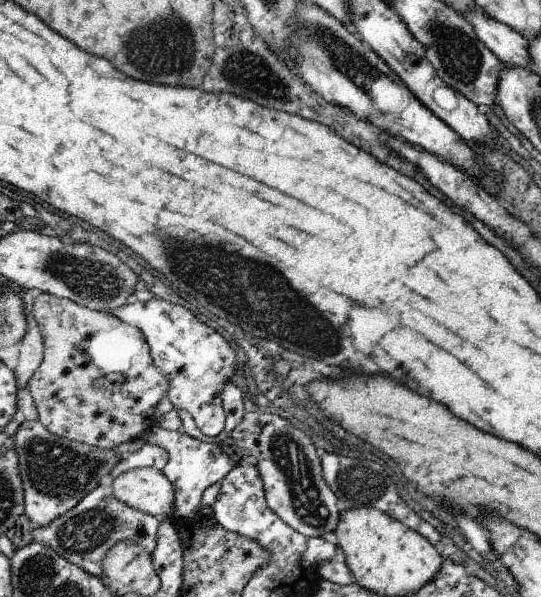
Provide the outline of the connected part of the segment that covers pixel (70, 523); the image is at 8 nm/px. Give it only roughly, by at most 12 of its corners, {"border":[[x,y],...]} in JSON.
{"border":[[103,481],[34,541],[100,580],[108,550],[152,554],[161,519]]}

